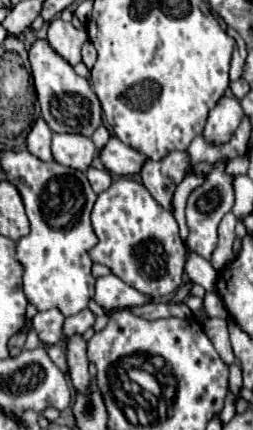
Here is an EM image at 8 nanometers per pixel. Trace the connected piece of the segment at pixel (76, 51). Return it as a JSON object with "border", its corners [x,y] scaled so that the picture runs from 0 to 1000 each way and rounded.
{"border":[[[206,44],[190,58],[190,100],[198,109],[285,156],[316,147],[316,114],[348,95],[340,72],[308,72],[285,63],[285,53],[261,53],[245,44]]]}

